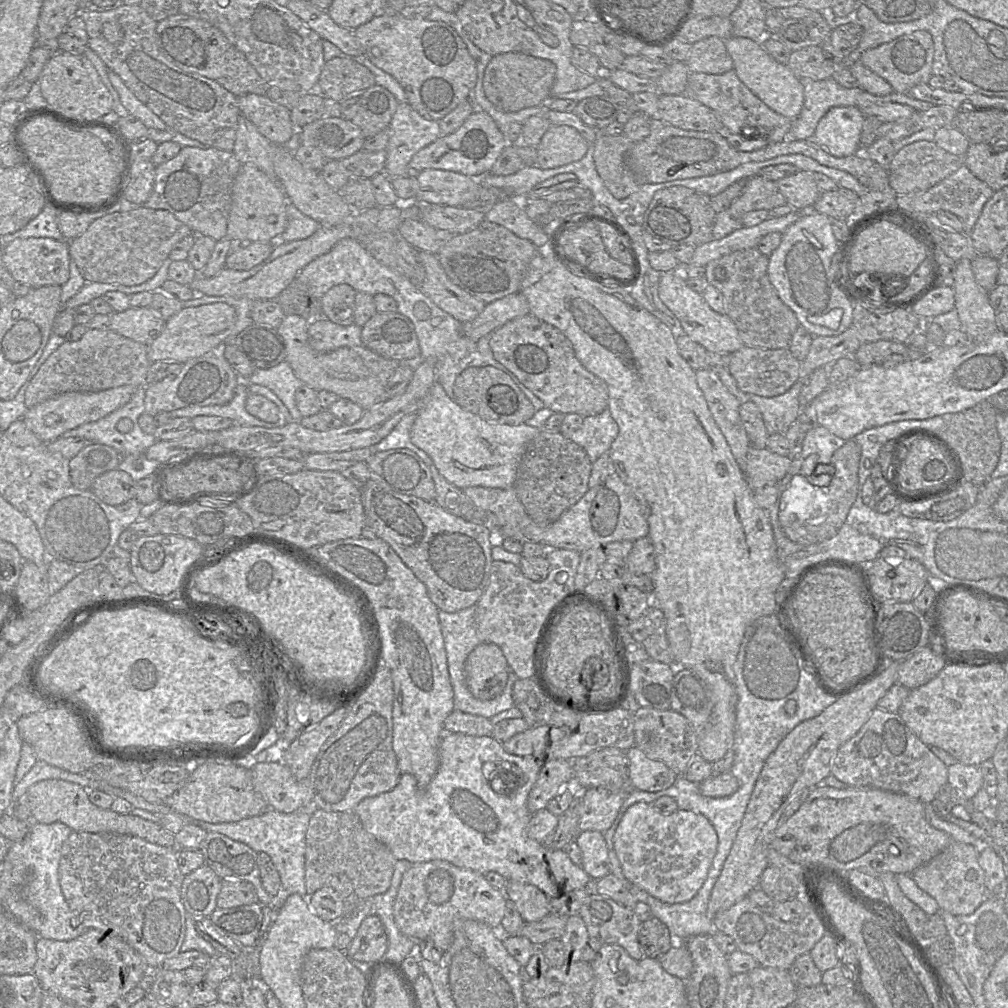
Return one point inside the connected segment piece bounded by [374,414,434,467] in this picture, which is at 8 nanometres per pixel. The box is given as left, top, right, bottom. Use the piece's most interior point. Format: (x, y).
(399, 437)

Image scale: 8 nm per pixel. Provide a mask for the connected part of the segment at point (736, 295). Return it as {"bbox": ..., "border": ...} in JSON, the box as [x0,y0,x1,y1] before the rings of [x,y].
{"bbox":[705,247,800,349],"border":[[[756,247],[740,250],[709,262],[705,266],[705,278],[723,295],[726,315],[735,324],[744,345],[762,349],[788,348],[800,324],[772,286],[768,264],[769,257]]]}

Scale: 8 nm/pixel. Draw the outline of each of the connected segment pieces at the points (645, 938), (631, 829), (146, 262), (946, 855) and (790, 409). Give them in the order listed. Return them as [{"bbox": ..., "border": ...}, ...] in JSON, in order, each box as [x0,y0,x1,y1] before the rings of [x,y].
[{"bbox":[638,917,675,959],"border":[[[652,917],[641,922],[638,942],[645,956],[659,959],[674,946],[675,939],[663,922]]]},{"bbox":[614,802,717,903],"border":[[[637,802],[628,808],[614,835],[614,849],[626,877],[665,903],[687,902],[696,895],[707,877],[717,845],[716,831],[703,815],[680,809],[672,814],[662,814],[645,802]]]},{"bbox":[69,206,192,286],"border":[[[141,206],[96,219],[83,234],[69,241],[69,253],[86,282],[134,286],[151,279],[174,245],[191,234],[192,230],[169,211]]]},{"bbox":[910,841,987,916],"border":[[[952,841],[941,853],[910,875],[916,885],[944,910],[954,916],[971,915],[987,898],[984,872],[978,864],[979,852],[970,845]]]},{"bbox":[749,379,804,435],"border":[[[799,379],[787,392],[775,397],[749,396],[763,416],[768,435],[785,434],[798,420],[802,408],[799,405],[799,394],[804,379]]]}]

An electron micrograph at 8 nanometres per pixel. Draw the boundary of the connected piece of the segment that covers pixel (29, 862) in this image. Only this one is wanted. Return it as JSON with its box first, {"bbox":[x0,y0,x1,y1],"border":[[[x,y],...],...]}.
{"bbox":[3,822,87,941],"border":[[[31,822],[26,836],[10,843],[10,848],[3,862],[25,864],[31,869],[30,881],[21,890],[21,897],[41,916],[38,937],[68,941],[83,934],[87,928],[81,922],[77,926],[77,917],[70,909],[59,883],[60,853],[64,842],[73,831],[63,823],[43,824]]]}

